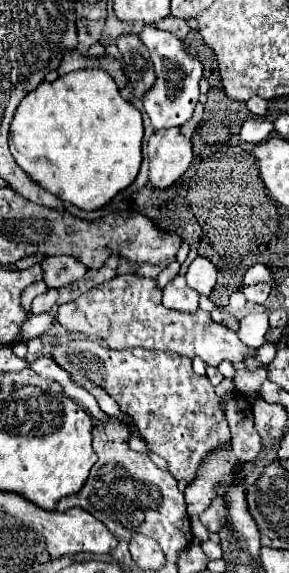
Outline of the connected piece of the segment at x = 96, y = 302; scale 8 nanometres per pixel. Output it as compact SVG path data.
M135 273L117 275L89 289L79 299L63 303L57 311L57 321L71 333L101 337L117 351L131 347L171 351L189 359L201 357L209 367L217 367L223 359L231 363L245 363L249 357L257 355L255 347L243 345L235 331L215 323L207 311L199 309L193 315L185 315L165 309L155 281L137 277Z

